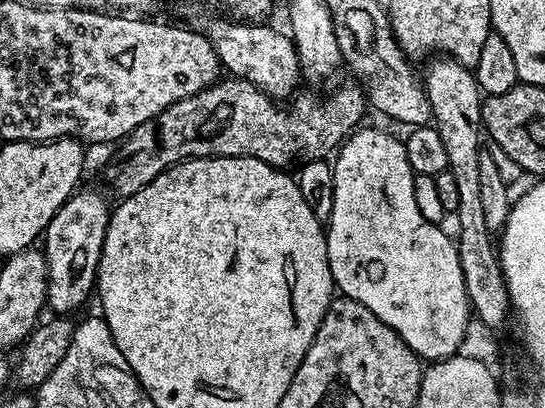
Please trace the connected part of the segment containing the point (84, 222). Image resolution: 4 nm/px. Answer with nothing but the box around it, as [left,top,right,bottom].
[45,190,112,317]

